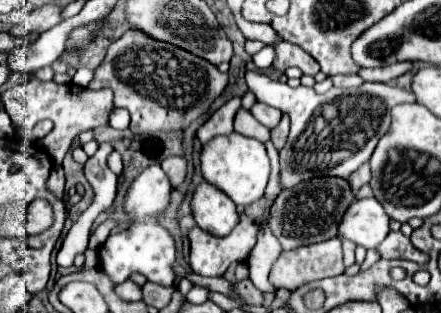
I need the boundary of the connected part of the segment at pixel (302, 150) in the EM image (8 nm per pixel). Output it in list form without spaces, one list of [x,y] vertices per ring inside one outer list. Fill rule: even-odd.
[[[248,72],[248,88],[268,106],[280,108],[292,120],[286,146],[280,150],[280,188],[294,188],[316,176],[348,178],[360,164],[368,162],[378,140],[390,128],[390,110],[396,104],[414,102],[414,94],[402,88],[392,88],[382,82],[364,82],[356,90],[336,88],[328,94],[316,94],[314,88],[290,88],[270,80],[264,74]],[[342,98],[342,100],[340,100]],[[320,120],[320,122],[318,122]]]

